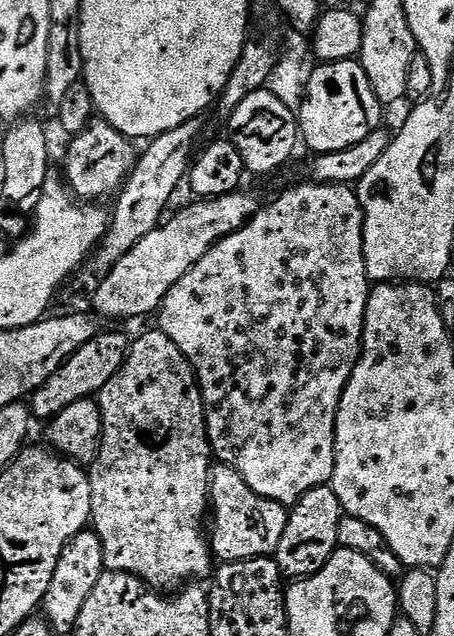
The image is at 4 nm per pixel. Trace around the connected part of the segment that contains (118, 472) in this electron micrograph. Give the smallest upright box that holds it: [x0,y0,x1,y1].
[89,328,213,592]

